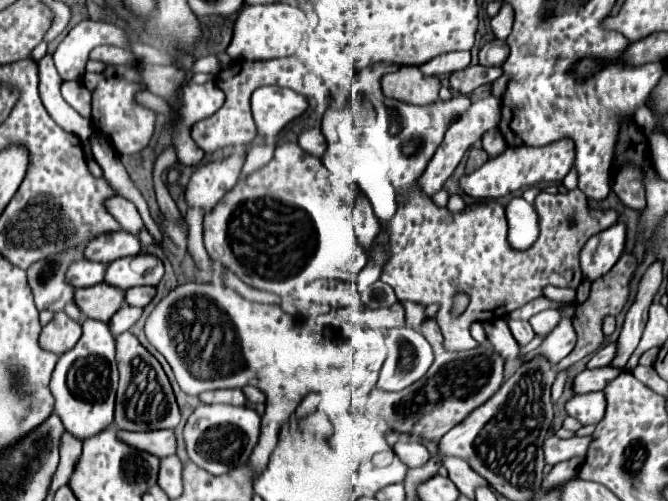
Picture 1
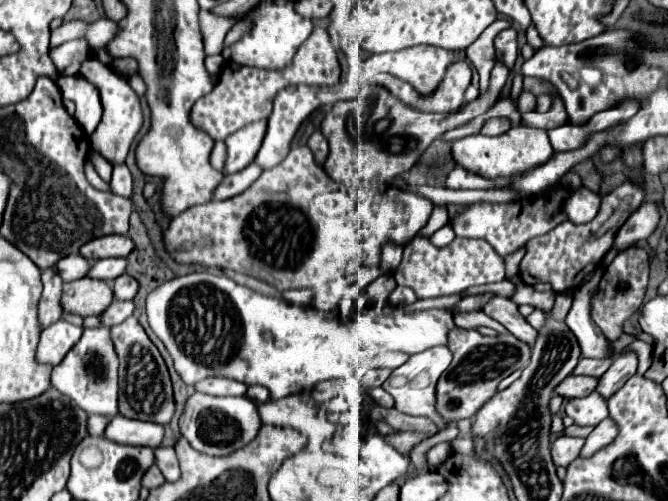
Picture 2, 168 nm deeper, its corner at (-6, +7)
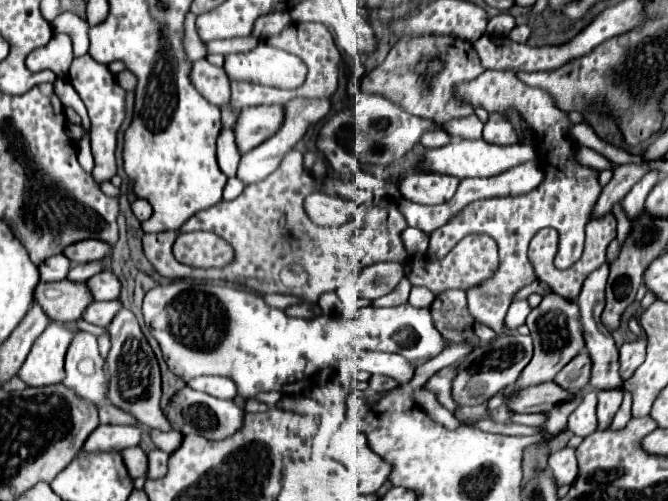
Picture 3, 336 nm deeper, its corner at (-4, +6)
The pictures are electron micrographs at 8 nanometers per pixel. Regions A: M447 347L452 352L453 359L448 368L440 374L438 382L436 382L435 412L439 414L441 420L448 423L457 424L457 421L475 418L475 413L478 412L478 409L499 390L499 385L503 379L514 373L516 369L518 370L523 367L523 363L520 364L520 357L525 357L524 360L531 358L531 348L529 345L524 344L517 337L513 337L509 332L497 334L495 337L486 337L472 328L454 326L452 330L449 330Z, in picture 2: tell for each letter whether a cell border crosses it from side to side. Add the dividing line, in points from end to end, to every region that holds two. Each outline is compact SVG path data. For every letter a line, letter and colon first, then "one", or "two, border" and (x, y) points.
A: one

